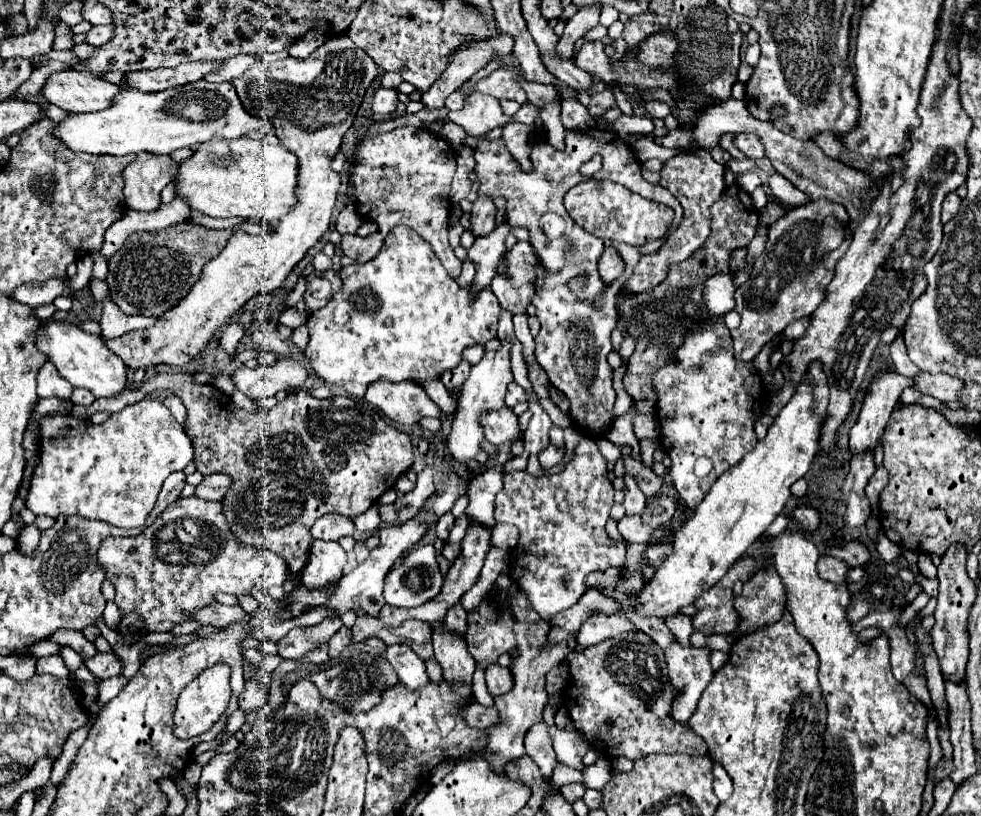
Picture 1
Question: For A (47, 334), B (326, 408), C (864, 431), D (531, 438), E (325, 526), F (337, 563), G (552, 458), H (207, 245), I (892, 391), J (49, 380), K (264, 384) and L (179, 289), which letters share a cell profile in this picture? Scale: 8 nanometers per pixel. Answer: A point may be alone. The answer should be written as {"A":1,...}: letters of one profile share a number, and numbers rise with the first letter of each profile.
{"A":1,"B":2,"C":3,"D":4,"E":5,"F":6,"G":7,"H":8,"I":3,"J":9,"K":10,"L":8}

